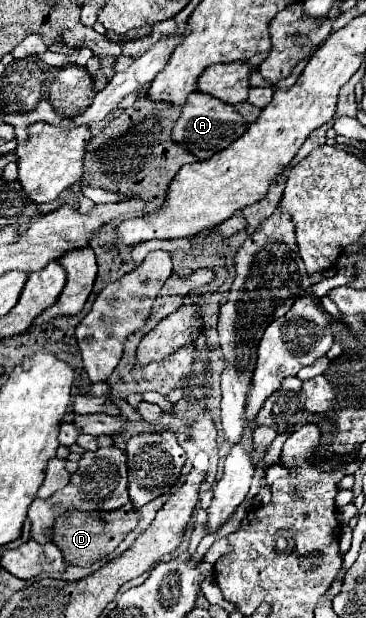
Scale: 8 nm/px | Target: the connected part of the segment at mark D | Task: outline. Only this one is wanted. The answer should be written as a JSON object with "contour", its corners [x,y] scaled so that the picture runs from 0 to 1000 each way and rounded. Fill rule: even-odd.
{"contour":[[[358,811],[314,827],[178,830],[161,837],[161,846],[150,850],[145,875],[172,892],[178,911],[194,911],[210,917],[249,917],[254,911],[276,908],[281,901],[309,895],[320,888],[320,882],[342,872],[342,866],[374,853],[374,846],[380,846],[380,830]]]}

